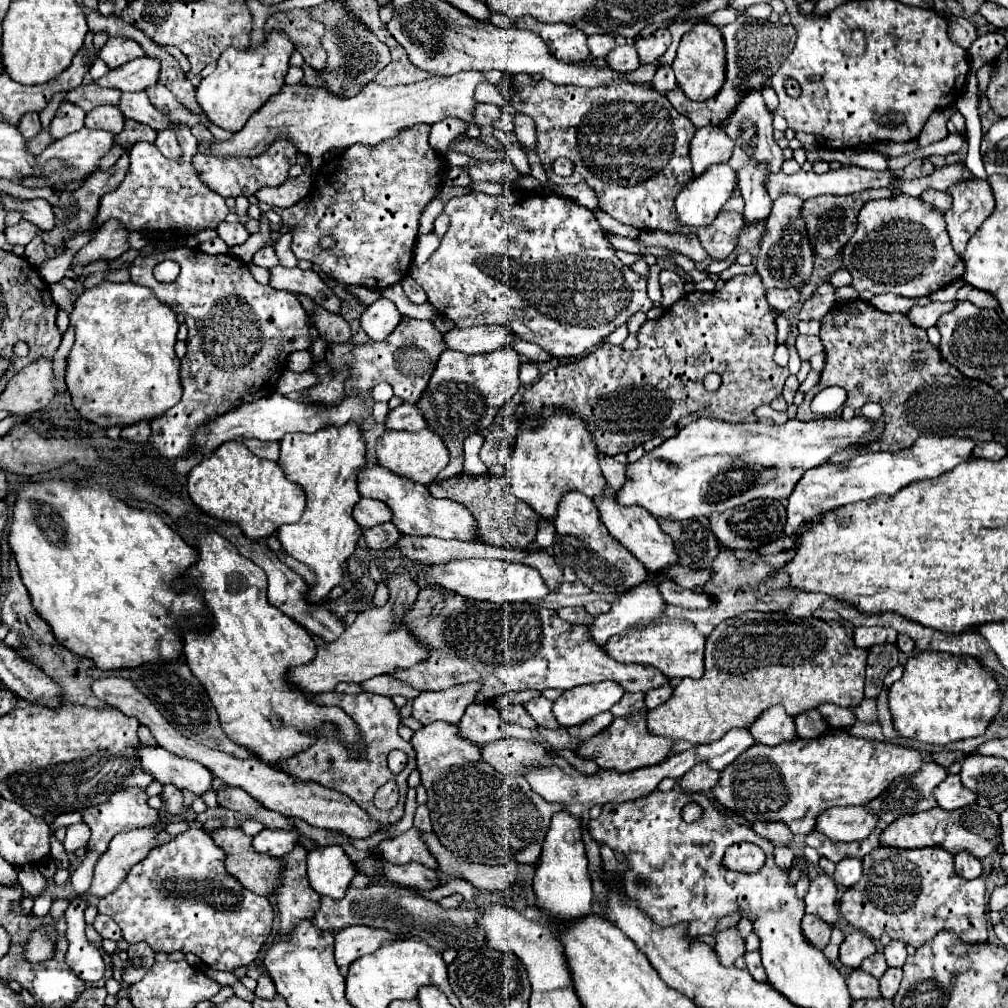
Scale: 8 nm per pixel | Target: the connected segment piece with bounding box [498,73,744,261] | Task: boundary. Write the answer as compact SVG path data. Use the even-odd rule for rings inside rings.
M504 73L504 81L498 89L504 99L512 101L518 113L526 113L536 121L538 137L534 151L542 161L548 181L564 185L582 179L596 191L600 207L608 215L642 231L662 229L668 233L696 233L706 253L716 261L726 259L736 249L740 227L744 225L740 213L722 211L708 229L676 229L674 199L678 189L692 179L688 145L696 127L688 117L672 109L666 95L656 93L648 85L624 81L594 89L556 85L546 79L536 81L528 73L518 73L514 77ZM558 157L568 157L576 163L574 175L554 175L550 165Z

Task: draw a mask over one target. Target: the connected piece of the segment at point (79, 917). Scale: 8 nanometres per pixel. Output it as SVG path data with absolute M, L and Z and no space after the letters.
M76 897L68 911L66 911L66 923L68 923L68 950L65 960L69 968L82 980L96 983L104 977L104 961L86 935L84 935L84 909L86 901L82 897Z

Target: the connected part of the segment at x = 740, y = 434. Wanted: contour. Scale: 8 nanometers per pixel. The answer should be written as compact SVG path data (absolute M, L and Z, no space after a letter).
M856 415L852 419L820 417L808 423L788 419L784 425L760 425L746 421L740 425L724 425L724 421L700 419L686 425L676 437L666 439L660 447L646 451L642 459L626 467L626 483L614 495L620 505L640 505L656 519L686 521L692 517L708 517L710 513L722 513L750 499L786 499L792 493L796 481L814 467L826 465L830 457L848 447L864 447L878 441L882 435L876 431L876 421Z

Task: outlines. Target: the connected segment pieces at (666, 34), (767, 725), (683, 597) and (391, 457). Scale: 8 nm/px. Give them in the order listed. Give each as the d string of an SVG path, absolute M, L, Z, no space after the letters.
M666 27L656 29L650 37L640 37L634 43L638 57L640 57L640 65L656 63L664 55L664 51L670 47L670 43L672 43L672 37L670 37L670 31Z
M776 705L772 709L766 709L758 719L756 725L748 729L752 737L756 737L756 743L764 745L780 745L784 741L798 739L794 719L784 713L784 707Z
M664 585L664 599L670 605L678 605L686 609L706 609L712 605L712 599L706 593L680 589L678 585Z
M430 429L424 431L384 431L382 437L378 437L376 441L376 457L380 467L412 479L414 483L420 485L430 485L436 475L440 473L440 469L444 469L444 465L448 465L448 449L444 449L444 443L440 443L440 437L436 437L436 433L432 433Z

